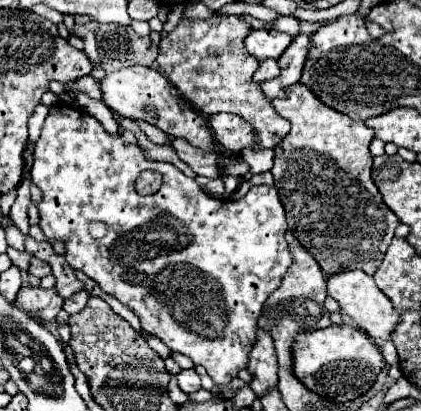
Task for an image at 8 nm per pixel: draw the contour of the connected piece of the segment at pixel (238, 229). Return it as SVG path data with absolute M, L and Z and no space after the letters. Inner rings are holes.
M66 104L50 106L50 114L44 120L40 138L34 144L34 164L32 164L32 170L30 170L30 178L42 190L42 200L38 202L38 210L40 210L38 226L42 228L42 234L46 236L46 240L48 242L64 240L66 242L66 260L68 260L68 264L76 270L82 270L104 292L108 292L110 296L120 300L124 306L128 306L140 318L144 332L160 338L170 350L188 356L194 364L204 366L208 376L214 380L214 384L228 384L232 378L236 378L236 374L240 370L248 368L250 350L252 350L252 346L258 338L258 316L262 312L262 306L264 306L266 298L276 290L276 286L280 286L280 280L282 280L282 276L284 276L284 272L290 264L290 258L292 258L290 248L284 240L284 232L288 230L286 214L284 214L284 208L282 208L280 198L278 198L278 190L274 186L252 186L250 192L238 202L224 200L224 198L220 198L220 200L212 198L212 196L208 196L206 192L202 192L198 188L196 180L184 176L176 166L168 164L168 162L148 160L138 142L136 144L126 144L122 140L122 136L110 136L94 116L84 112L82 108L66 106ZM148 168L160 172L164 182L162 182L162 188L156 194L140 196L134 190L134 180L138 178L138 174L142 170L148 170ZM136 228L140 228L140 234L128 234L128 232L134 232Z

